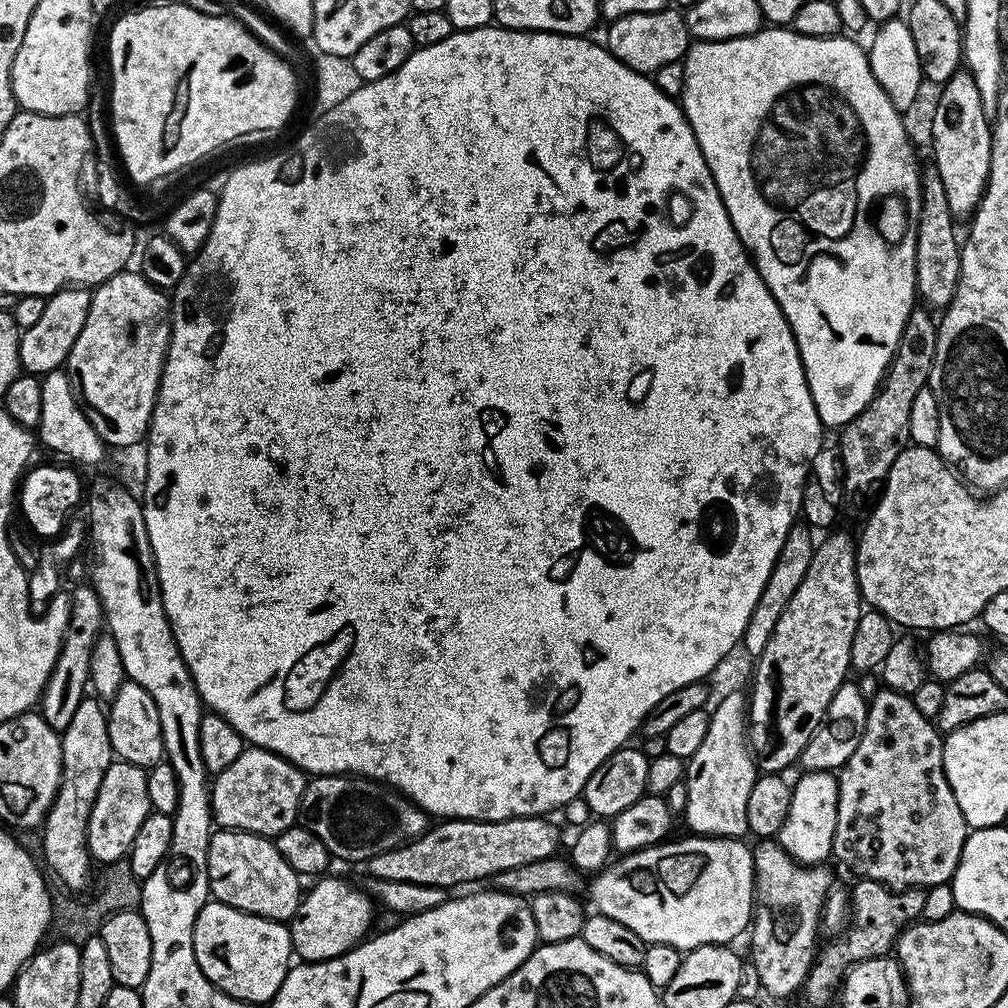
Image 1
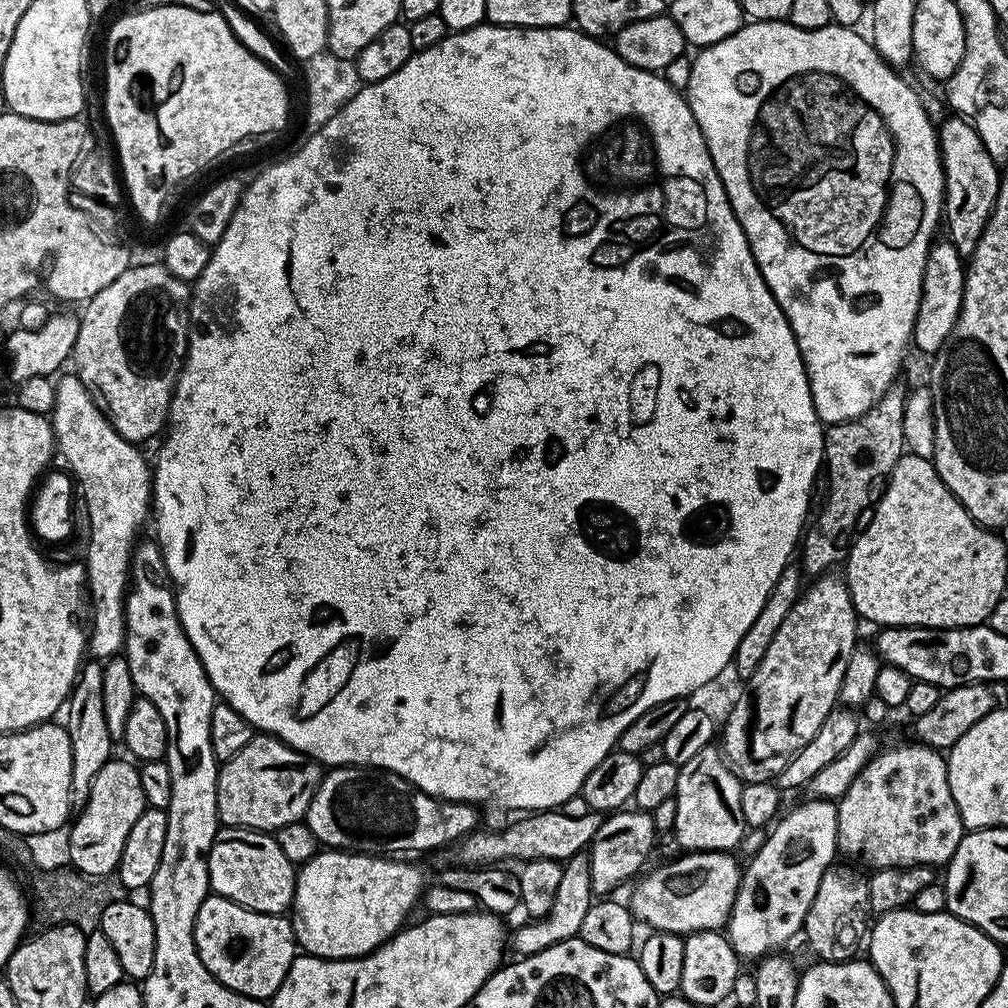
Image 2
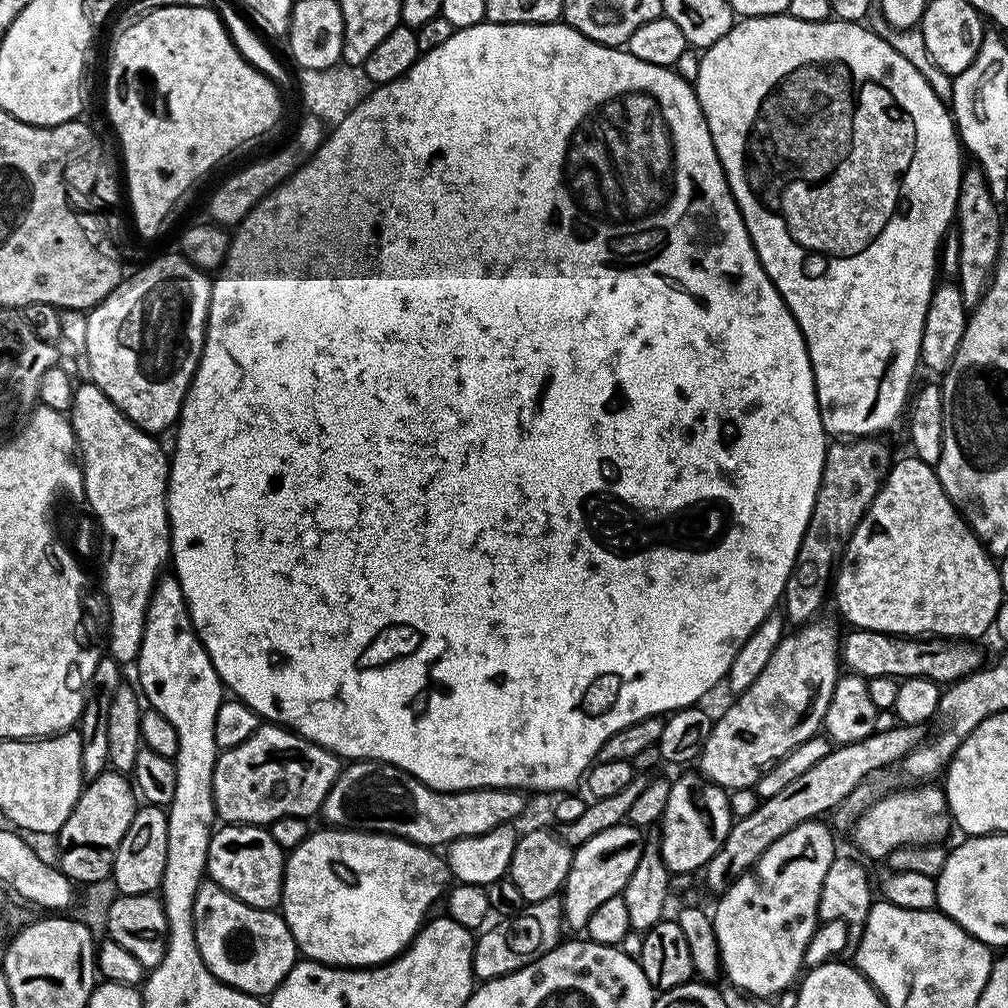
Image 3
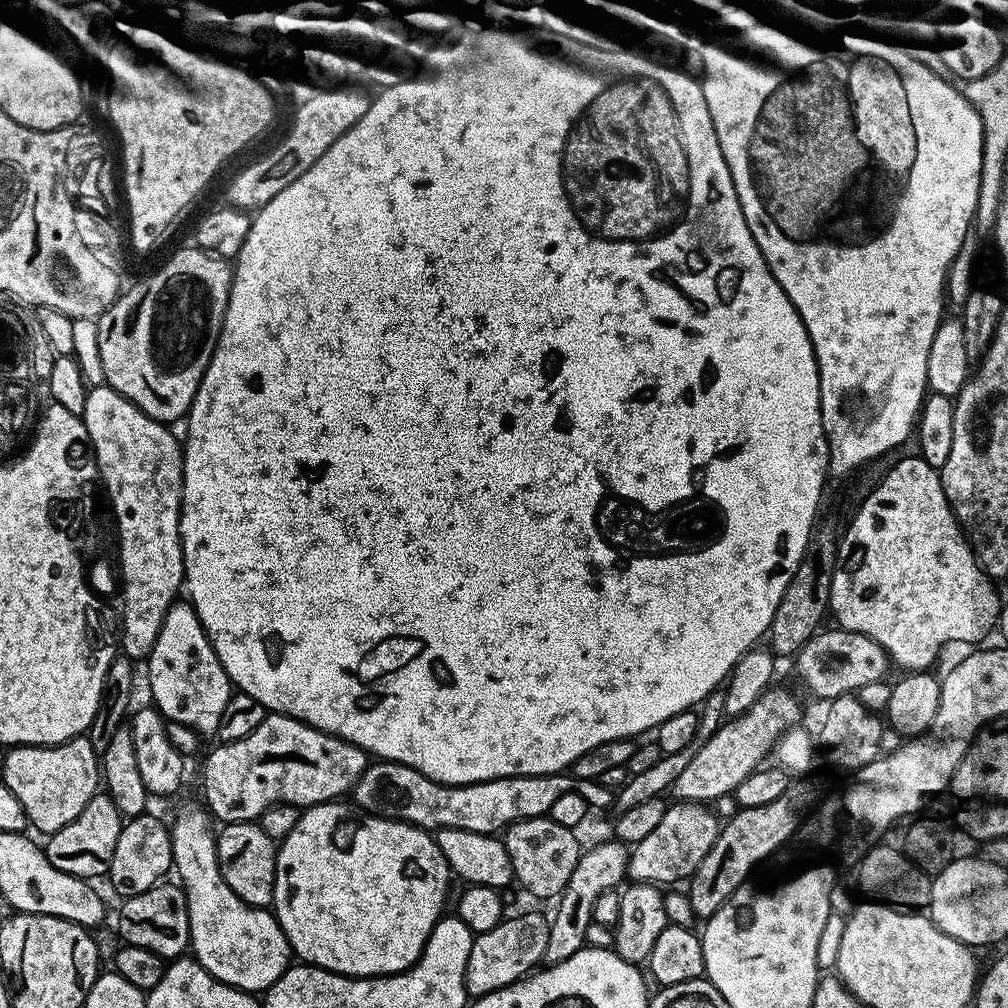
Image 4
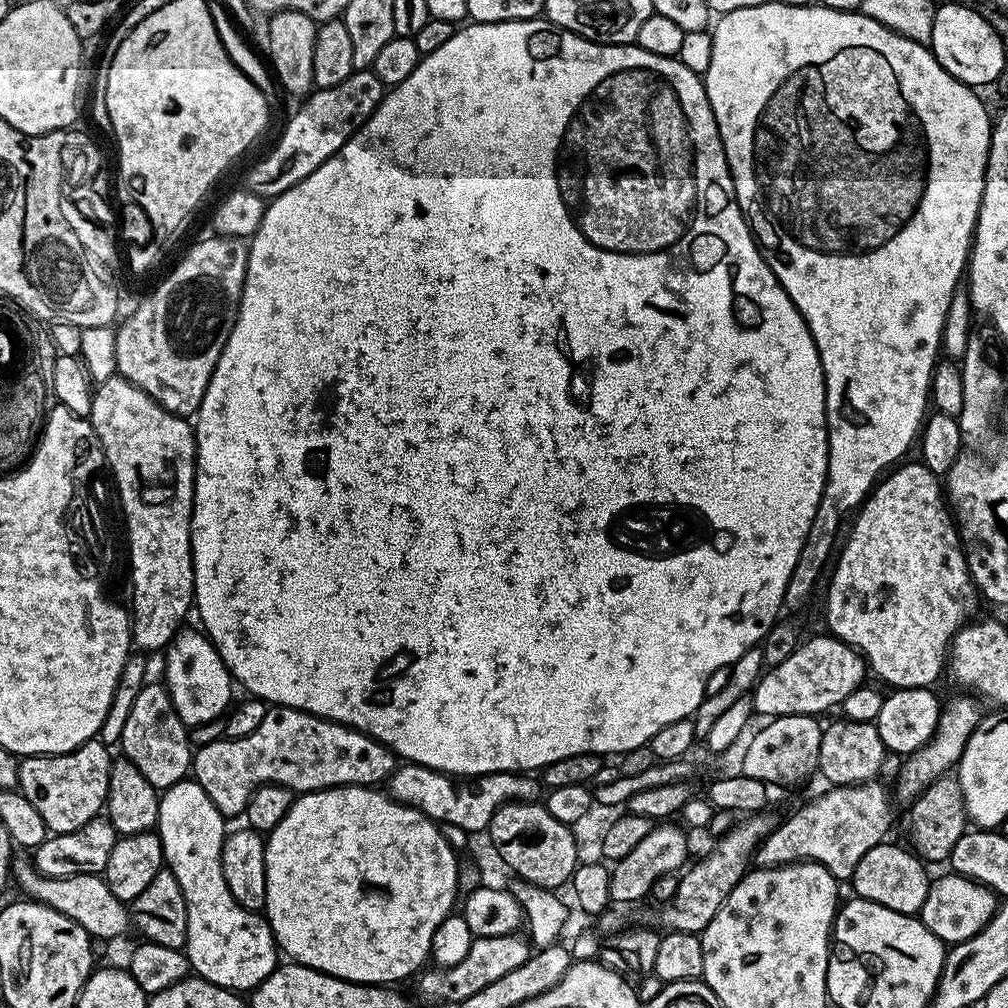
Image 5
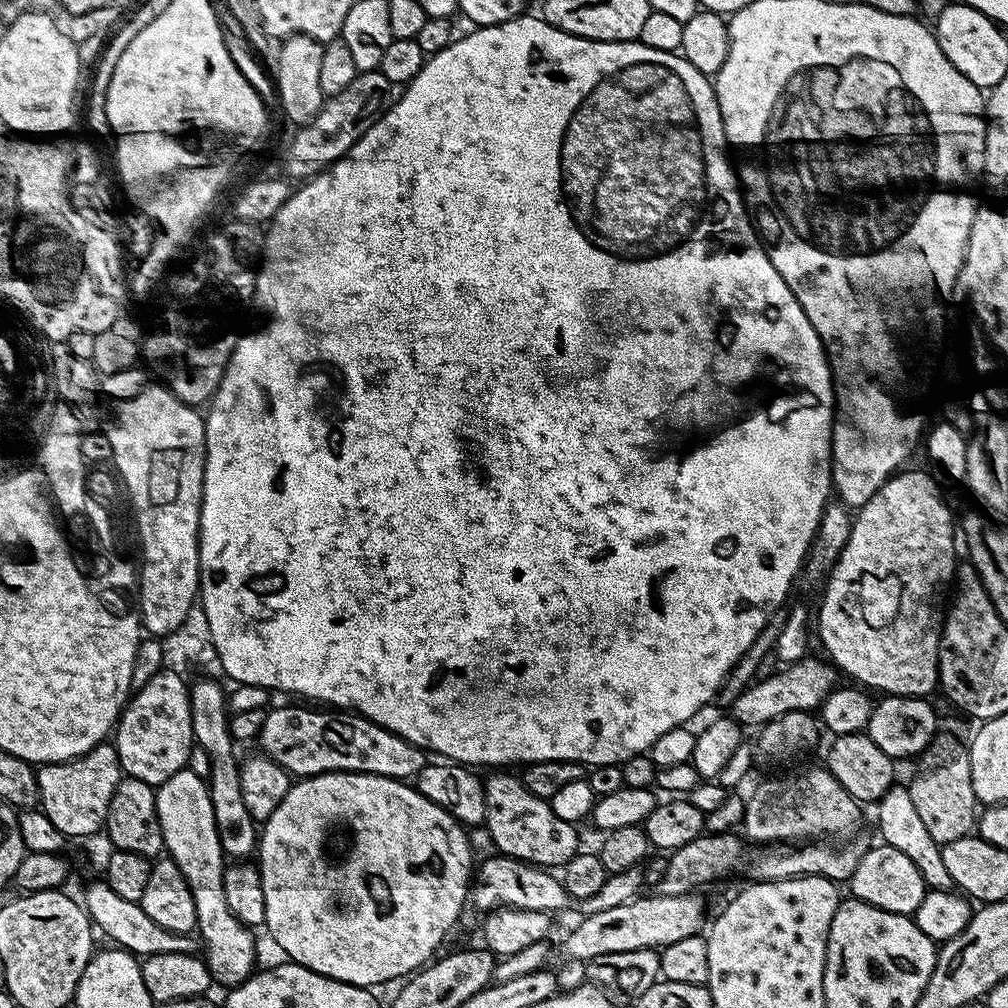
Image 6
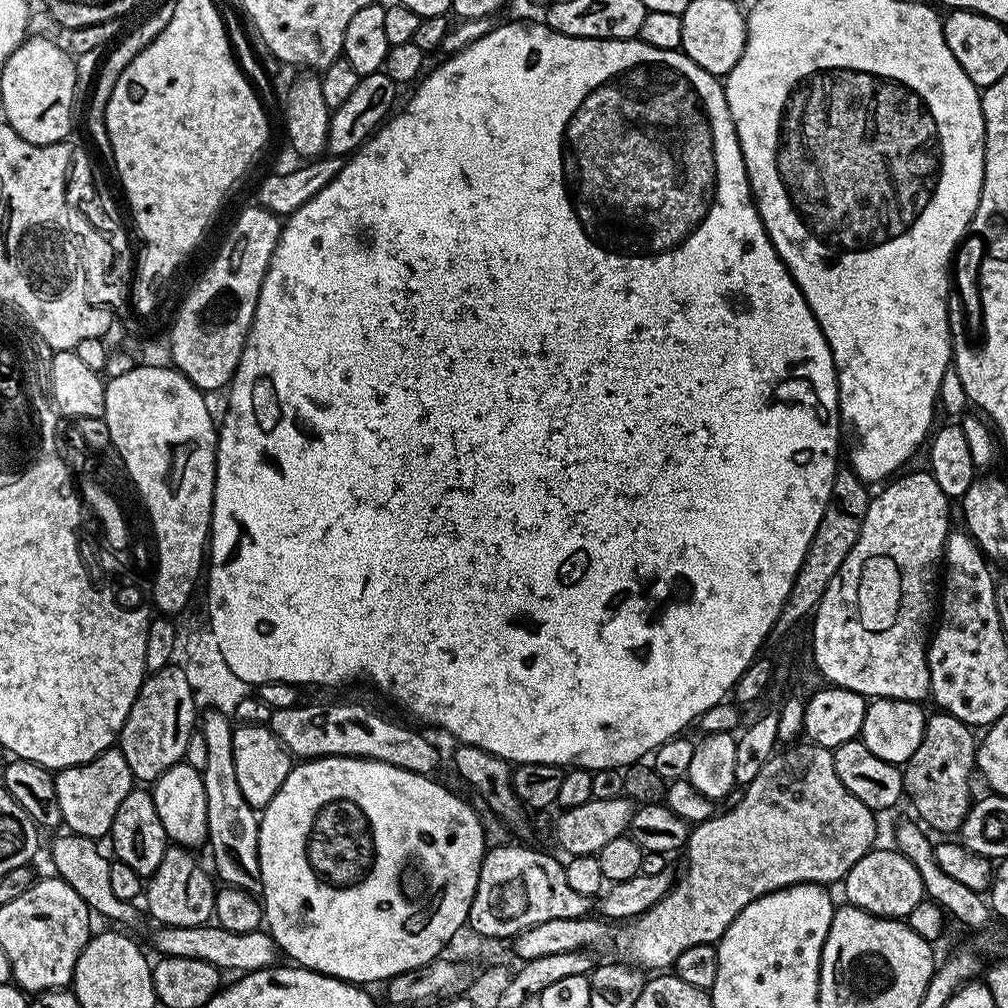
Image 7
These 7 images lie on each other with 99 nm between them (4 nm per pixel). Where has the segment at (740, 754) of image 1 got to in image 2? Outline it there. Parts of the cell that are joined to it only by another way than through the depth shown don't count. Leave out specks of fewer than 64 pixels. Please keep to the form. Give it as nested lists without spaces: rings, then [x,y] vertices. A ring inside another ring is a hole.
[[[703,747],[690,762],[679,765],[675,799],[677,804],[674,837],[685,853],[722,852],[738,848],[747,836],[748,827],[742,814],[743,783],[724,759],[719,747]]]

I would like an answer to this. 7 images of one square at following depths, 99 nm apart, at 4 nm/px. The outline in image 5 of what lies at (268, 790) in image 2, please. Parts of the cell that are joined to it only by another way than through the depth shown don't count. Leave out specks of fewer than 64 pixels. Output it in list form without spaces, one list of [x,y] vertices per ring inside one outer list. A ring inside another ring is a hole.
[[[272,706],[254,734],[237,740],[223,738],[197,747],[191,753],[190,772],[202,786],[202,790],[206,790],[216,809],[226,818],[232,818],[247,809],[254,790],[261,788],[263,784],[280,784],[283,788],[291,788],[296,794],[317,792],[323,788],[344,788],[347,784],[380,786],[391,778],[397,767],[398,757],[391,748],[357,728],[324,720],[321,716],[297,708]]]

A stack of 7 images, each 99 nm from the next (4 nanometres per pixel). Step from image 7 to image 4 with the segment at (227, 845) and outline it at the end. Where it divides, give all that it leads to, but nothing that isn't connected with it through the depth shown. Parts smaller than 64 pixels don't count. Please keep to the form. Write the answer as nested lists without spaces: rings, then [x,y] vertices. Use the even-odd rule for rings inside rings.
[[[177,602],[170,606],[162,630],[158,632],[158,642],[154,642],[154,650],[150,650],[148,655],[146,667],[148,688],[152,691],[151,703],[164,720],[182,723],[201,737],[215,737],[218,722],[222,722],[222,710],[226,710],[226,702],[230,702],[234,685],[228,679],[222,662],[218,662],[218,654],[213,650],[191,603]]]

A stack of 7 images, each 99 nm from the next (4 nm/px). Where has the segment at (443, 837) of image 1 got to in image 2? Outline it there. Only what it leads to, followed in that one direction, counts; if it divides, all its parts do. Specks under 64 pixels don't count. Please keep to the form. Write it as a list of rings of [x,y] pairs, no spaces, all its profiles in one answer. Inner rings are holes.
[[[549,810],[547,812],[533,812],[527,818],[520,818],[520,821],[517,824],[512,824],[509,828],[504,828],[501,832],[483,832],[483,830],[477,830],[472,833],[471,836],[465,836],[463,840],[459,841],[458,849],[460,848],[460,856],[465,865],[468,866],[492,866],[497,862],[504,862],[500,860],[516,860],[515,862],[523,862],[525,860],[558,860],[565,861],[569,860],[572,856],[581,855],[591,845],[592,839],[594,838],[594,834],[598,834],[598,830],[602,826],[602,822],[605,817],[601,815],[599,812],[593,812],[589,810],[586,814],[582,814],[582,818],[570,818],[570,814],[566,814],[563,810]]]

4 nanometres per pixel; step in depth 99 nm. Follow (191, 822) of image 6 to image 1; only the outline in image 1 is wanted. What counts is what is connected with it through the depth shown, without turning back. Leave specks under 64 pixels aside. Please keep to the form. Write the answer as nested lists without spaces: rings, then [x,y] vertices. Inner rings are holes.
[[[209,899],[194,922],[194,958],[198,958],[198,966],[202,974],[206,974],[208,981],[228,996],[233,996],[236,1000],[245,1000],[250,1006],[267,1005],[274,998],[274,994],[278,994],[278,986],[282,986],[293,963],[292,934],[287,923],[234,910],[230,906]]]

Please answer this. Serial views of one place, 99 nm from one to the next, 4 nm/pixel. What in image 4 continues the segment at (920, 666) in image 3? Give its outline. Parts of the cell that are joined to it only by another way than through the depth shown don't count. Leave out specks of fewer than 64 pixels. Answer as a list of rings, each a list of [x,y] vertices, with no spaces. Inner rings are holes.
[[[839,626],[833,629],[826,628],[812,636],[810,642],[794,658],[801,682],[812,695],[822,698],[821,701],[824,702],[857,693],[867,683],[883,679],[890,669],[888,654],[878,642]]]

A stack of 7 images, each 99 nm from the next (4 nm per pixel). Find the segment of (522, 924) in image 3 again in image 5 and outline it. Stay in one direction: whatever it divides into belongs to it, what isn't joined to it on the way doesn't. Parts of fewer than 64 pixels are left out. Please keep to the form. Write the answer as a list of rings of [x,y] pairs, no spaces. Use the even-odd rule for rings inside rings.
[[[511,932],[498,938],[475,937],[470,951],[466,954],[466,958],[462,958],[462,962],[449,964],[443,970],[436,970],[440,972],[424,970],[419,973],[420,996],[424,1000],[445,1000],[452,1006],[459,1006],[463,1000],[470,998],[470,994],[478,994],[478,990],[490,986],[490,982],[510,974],[510,970],[518,970],[522,962],[531,958],[533,951],[529,937],[524,934]]]

